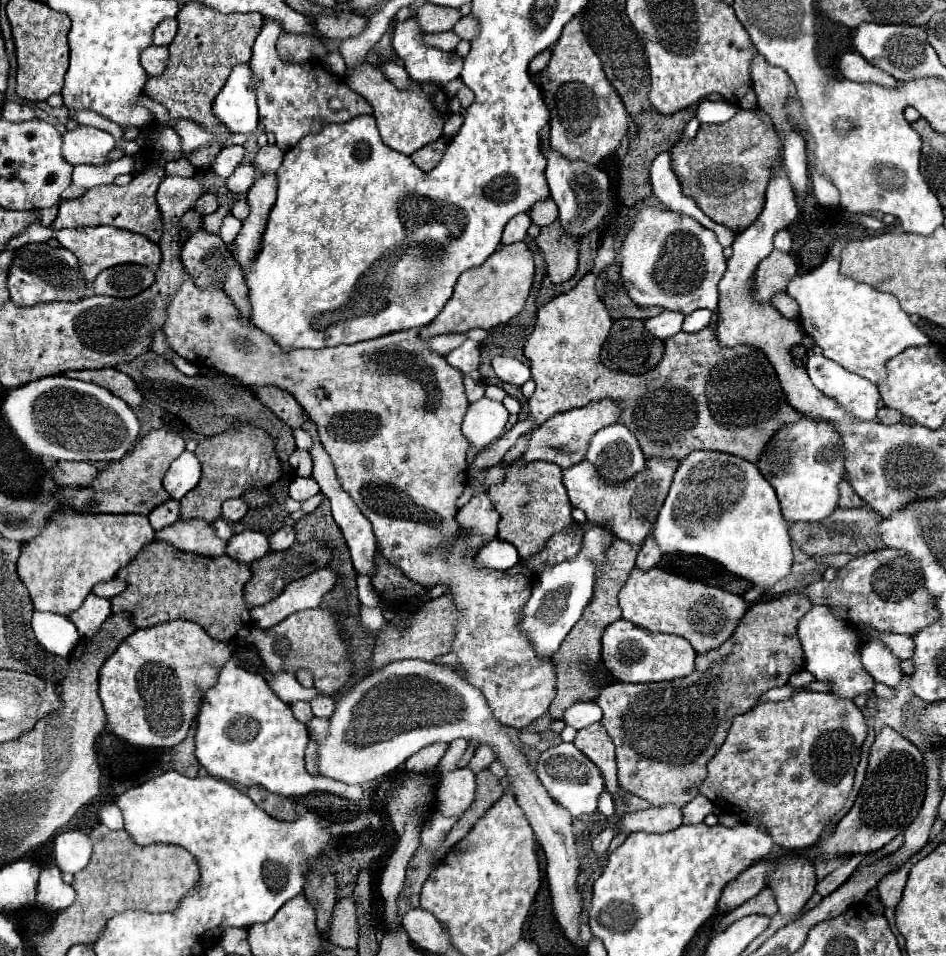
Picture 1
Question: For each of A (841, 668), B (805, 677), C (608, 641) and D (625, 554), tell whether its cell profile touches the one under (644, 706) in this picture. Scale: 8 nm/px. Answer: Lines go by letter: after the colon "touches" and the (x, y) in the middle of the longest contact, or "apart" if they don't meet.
A: touches (799, 637)
B: touches (793, 674)
C: touches (662, 680)
D: touches (599, 693)

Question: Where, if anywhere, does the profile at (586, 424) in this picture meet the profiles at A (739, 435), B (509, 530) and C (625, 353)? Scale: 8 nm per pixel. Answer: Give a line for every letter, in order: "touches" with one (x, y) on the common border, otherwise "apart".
A: touches (581, 407)
B: touches (542, 461)
C: apart

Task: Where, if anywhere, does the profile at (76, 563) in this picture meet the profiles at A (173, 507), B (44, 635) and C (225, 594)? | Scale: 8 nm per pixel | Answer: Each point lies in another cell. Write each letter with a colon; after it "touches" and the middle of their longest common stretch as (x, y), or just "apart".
A: touches (150, 524)
B: touches (51, 612)
C: touches (134, 558)

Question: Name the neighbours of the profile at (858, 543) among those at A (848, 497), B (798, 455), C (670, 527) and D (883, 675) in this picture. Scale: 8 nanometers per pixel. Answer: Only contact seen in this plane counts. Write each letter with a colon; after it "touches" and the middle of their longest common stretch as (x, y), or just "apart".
A: touches (851, 508)
B: touches (813, 521)
C: touches (789, 535)
D: apart

